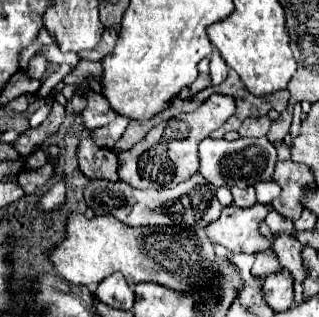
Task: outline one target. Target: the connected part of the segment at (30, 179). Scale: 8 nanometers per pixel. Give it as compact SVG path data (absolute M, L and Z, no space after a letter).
M49 162L49 164L45 164L45 166L39 168L39 170L23 170L23 172L19 174L19 180L17 180L17 182L19 182L19 186L25 190L25 194L35 194L39 188L47 186L53 176L55 176L53 164Z

